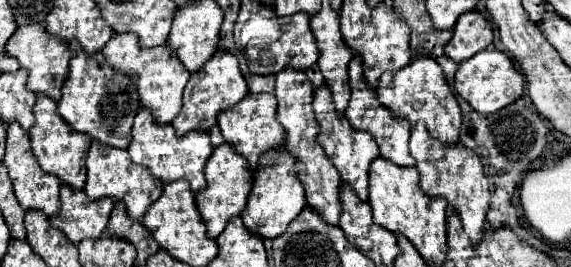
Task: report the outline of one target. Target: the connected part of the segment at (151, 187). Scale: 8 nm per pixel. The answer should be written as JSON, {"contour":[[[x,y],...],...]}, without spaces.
{"contour":[[[92,141],[90,149],[88,149],[86,169],[88,169],[88,177],[86,177],[86,185],[84,185],[86,195],[90,199],[110,197],[110,199],[122,201],[126,205],[128,217],[132,217],[136,221],[140,221],[144,217],[146,209],[160,197],[162,187],[164,187],[164,183],[158,181],[156,177],[152,177],[146,169],[142,169],[142,165],[134,165],[126,151],[100,145],[98,141]]]}

